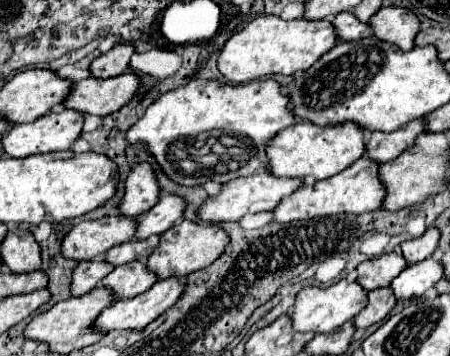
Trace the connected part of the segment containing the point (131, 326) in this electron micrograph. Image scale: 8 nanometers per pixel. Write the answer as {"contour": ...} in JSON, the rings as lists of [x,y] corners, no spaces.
{"contour":[[[179,278],[155,282],[147,292],[135,298],[109,304],[99,314],[99,318],[95,318],[91,328],[103,334],[111,330],[143,330],[149,322],[153,322],[179,300],[183,288],[185,284]]]}

